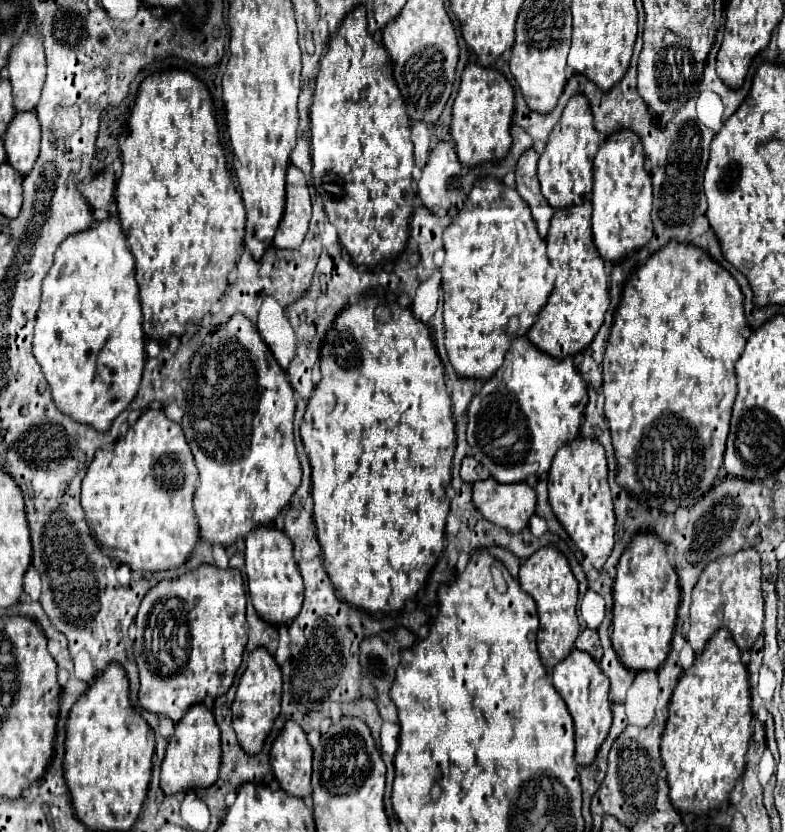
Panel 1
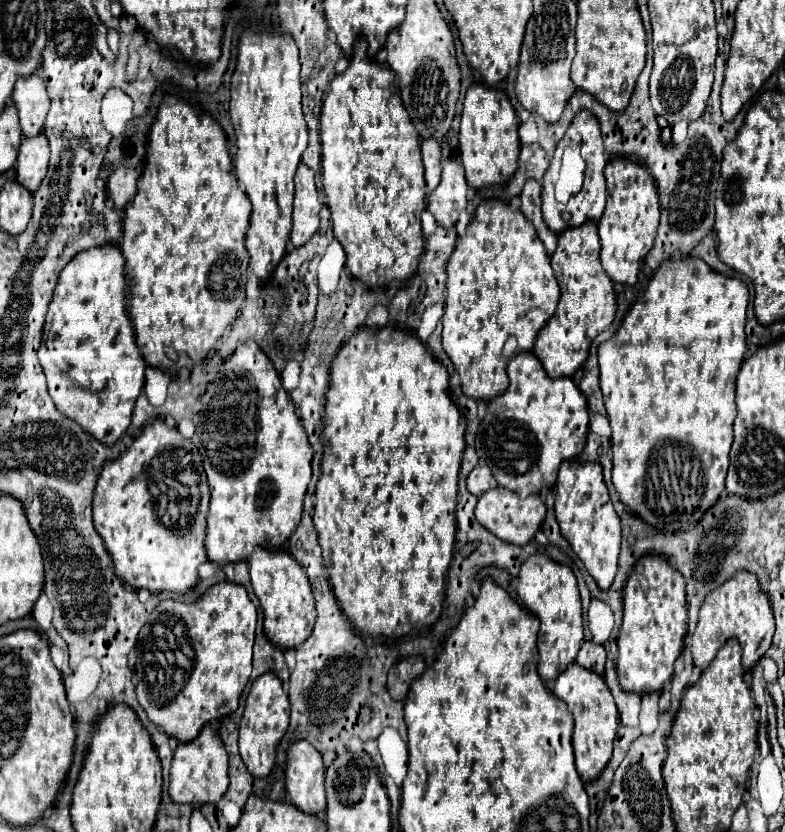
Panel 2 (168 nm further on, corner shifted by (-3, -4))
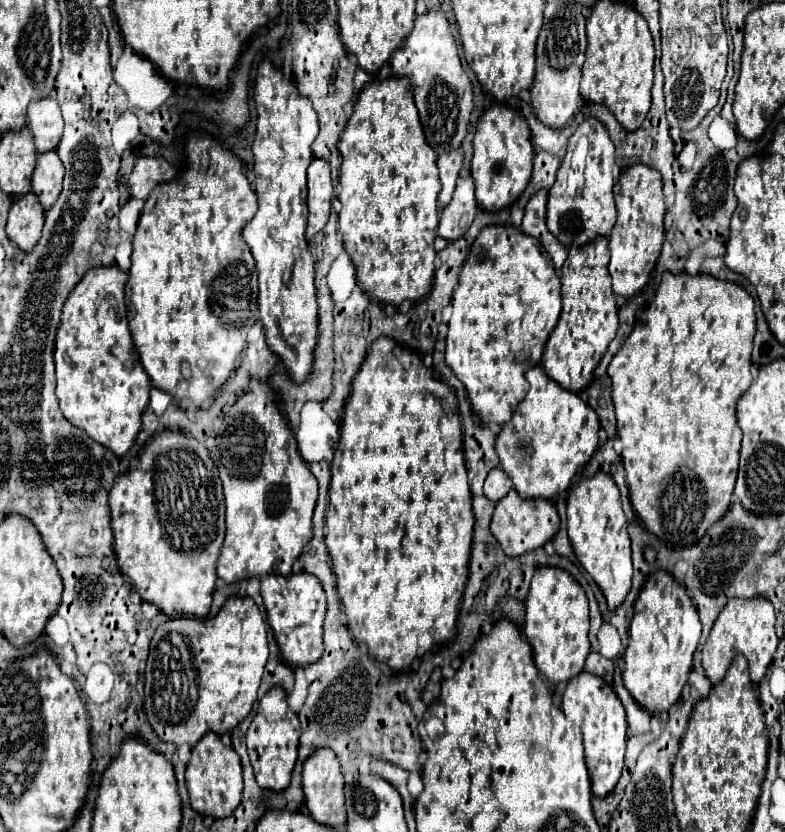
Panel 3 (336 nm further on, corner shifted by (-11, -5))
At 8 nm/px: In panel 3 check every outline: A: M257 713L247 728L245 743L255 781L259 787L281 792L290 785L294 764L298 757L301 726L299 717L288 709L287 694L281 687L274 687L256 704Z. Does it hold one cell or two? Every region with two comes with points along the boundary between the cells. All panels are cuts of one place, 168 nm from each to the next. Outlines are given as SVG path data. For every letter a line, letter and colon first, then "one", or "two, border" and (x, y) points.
A: one

